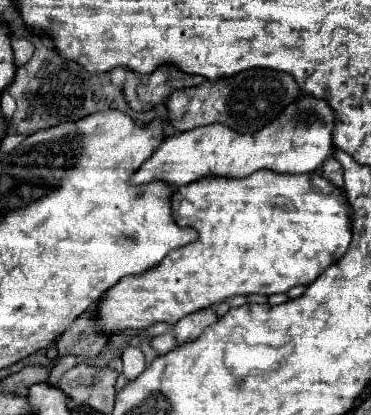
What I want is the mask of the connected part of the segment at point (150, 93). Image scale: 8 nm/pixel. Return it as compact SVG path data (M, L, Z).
M162 64L150 74L138 74L130 70L124 86L124 98L132 110L148 110L150 106L164 102L176 88L198 86L202 82L202 76L186 74L170 64Z

